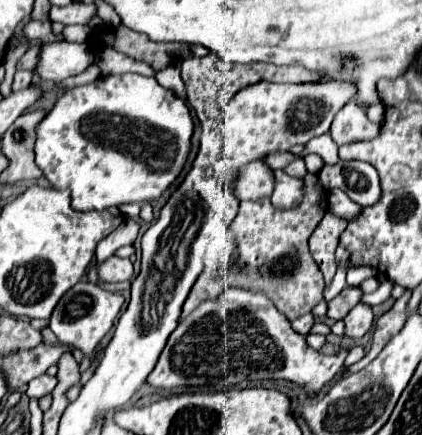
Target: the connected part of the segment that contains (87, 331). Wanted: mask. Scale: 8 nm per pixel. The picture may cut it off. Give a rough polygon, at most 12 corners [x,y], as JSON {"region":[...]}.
{"region":[[89,281],[73,285],[51,315],[59,343],[85,353],[109,333],[125,299]]}

